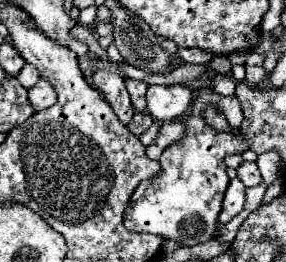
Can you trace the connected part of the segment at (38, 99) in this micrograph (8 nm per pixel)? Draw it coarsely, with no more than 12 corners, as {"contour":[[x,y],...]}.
{"contour":[[39,79],[29,89],[29,103],[43,111],[57,101],[51,83]]}

